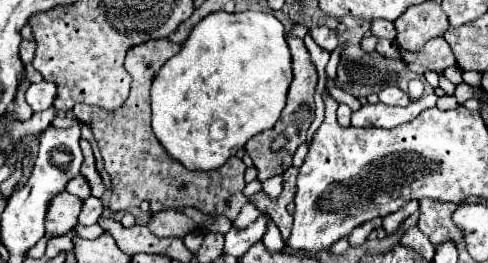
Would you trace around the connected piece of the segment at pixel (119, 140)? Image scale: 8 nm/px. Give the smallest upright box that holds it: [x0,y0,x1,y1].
[74,38,299,240]

